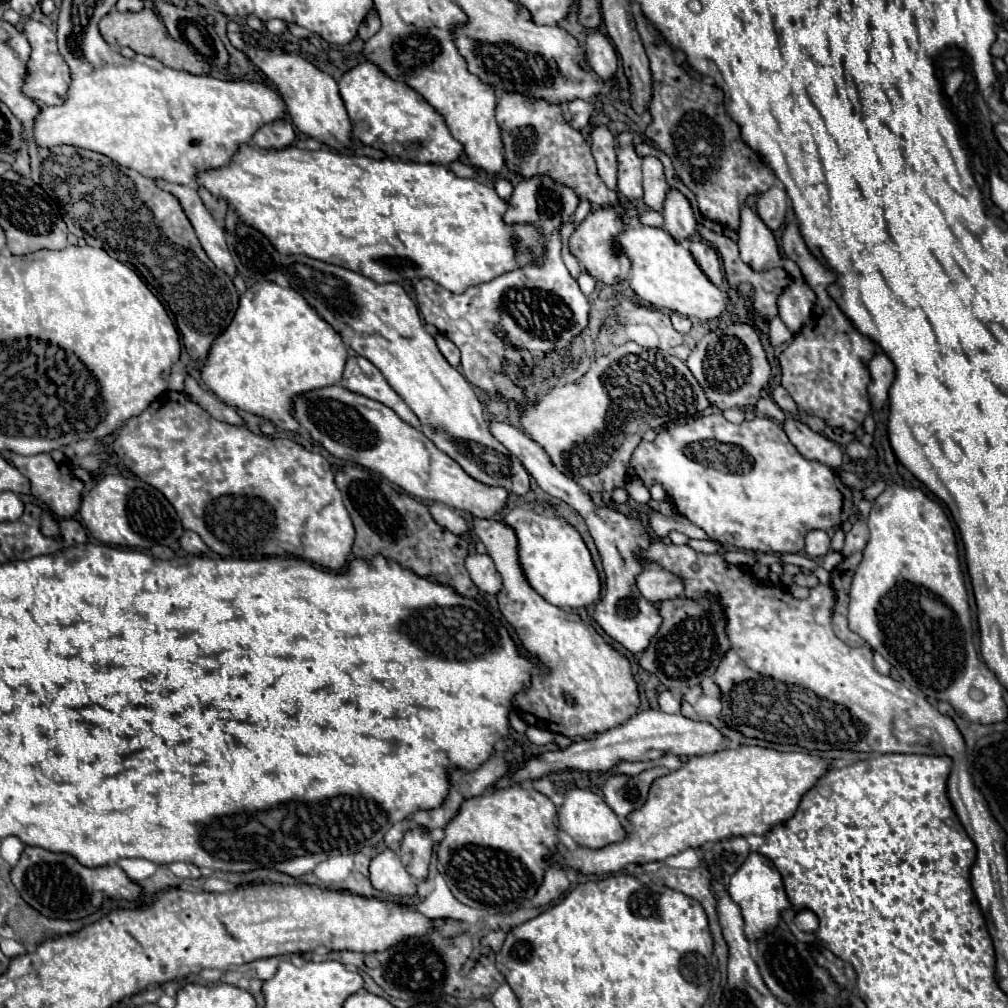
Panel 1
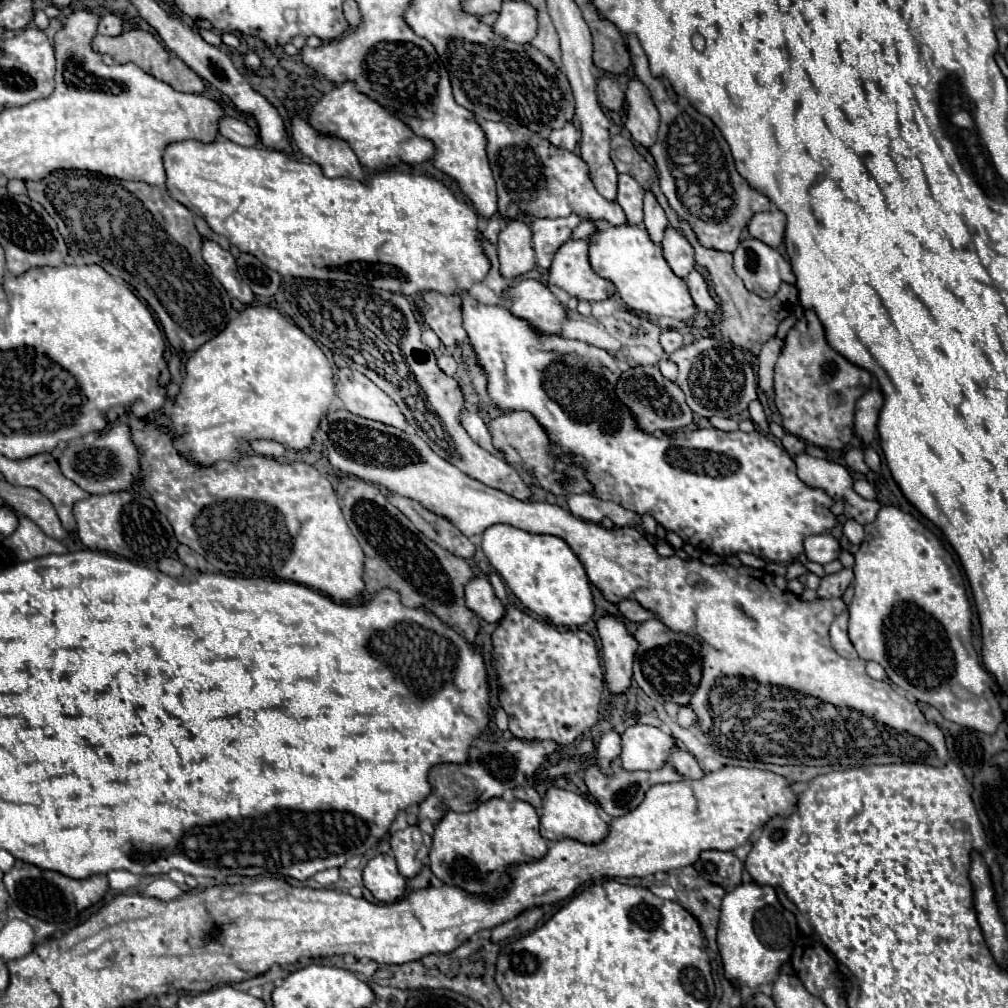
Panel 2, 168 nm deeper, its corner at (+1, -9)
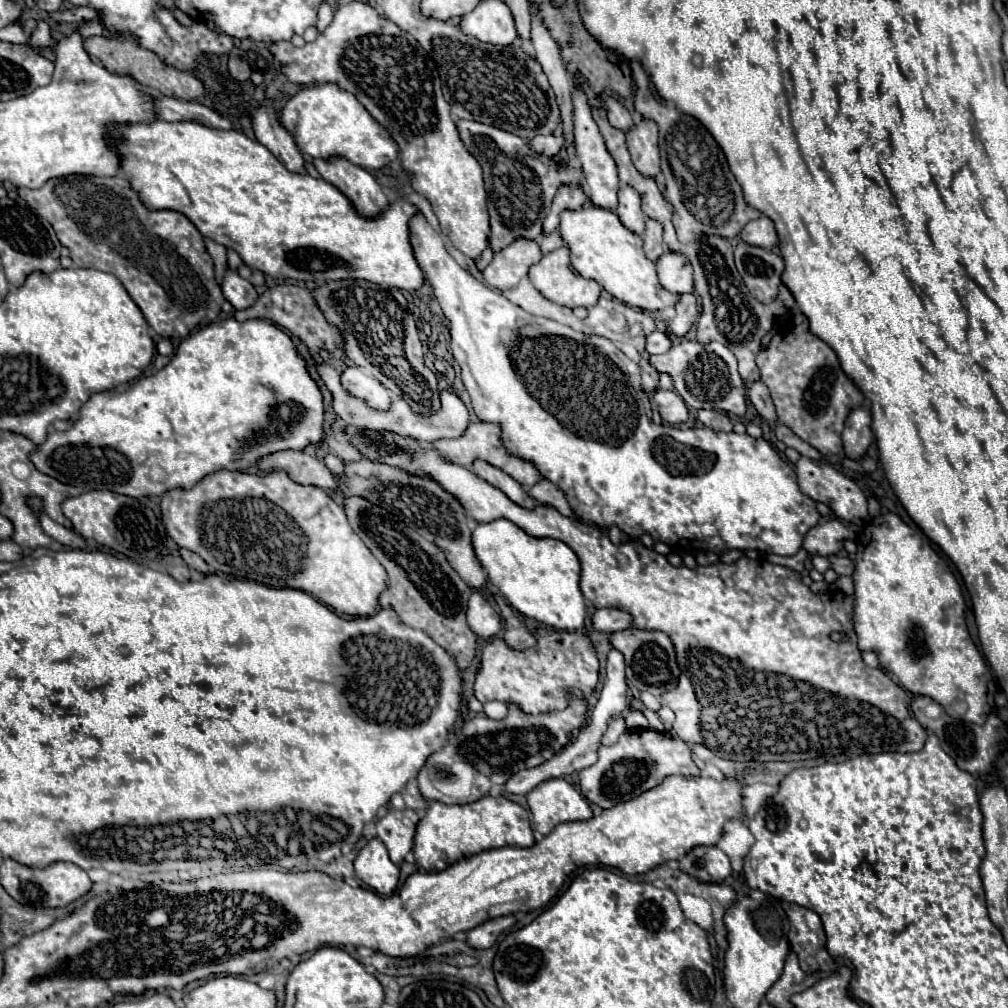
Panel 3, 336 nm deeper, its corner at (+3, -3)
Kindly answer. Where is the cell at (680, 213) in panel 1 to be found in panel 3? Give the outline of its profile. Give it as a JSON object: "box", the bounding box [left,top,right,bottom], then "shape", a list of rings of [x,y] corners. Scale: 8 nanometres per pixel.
{"box":[657,250,693,292],"shape":[[[667,250],[665,254],[661,254],[661,258],[657,260],[657,274],[661,284],[669,292],[693,292],[693,268],[687,256],[681,252]]]}

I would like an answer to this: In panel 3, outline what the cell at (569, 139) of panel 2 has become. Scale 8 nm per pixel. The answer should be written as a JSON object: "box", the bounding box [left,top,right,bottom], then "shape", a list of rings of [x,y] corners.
{"box":[531,134,565,156],"shape":[[[549,134],[549,136],[535,136],[531,140],[533,150],[547,154],[547,156],[557,156],[563,146],[565,146],[565,136],[563,134]]]}

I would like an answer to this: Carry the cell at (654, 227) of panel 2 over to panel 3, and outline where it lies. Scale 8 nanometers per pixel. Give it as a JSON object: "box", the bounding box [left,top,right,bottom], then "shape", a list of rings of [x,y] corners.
{"box":[643,218,665,262],"shape":[[[645,218],[643,242],[645,242],[645,254],[647,254],[647,258],[655,262],[661,256],[661,252],[665,252],[665,244],[663,244],[663,224],[657,222],[655,218]]]}

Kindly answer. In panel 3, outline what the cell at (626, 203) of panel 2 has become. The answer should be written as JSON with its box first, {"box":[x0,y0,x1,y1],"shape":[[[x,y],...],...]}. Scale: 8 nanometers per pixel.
{"box":[615,184,645,234],"shape":[[[625,184],[625,186],[619,188],[619,204],[617,204],[615,212],[631,232],[643,234],[645,214],[641,210],[641,196],[633,186]]]}

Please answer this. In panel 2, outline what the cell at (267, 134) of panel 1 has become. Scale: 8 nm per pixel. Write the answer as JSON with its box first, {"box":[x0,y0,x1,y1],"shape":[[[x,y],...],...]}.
{"box":[217,116,259,146],"shape":[[[223,116],[217,122],[217,134],[231,142],[241,144],[241,146],[255,146],[259,140],[259,136],[253,132],[253,128],[247,122],[235,120],[231,116]]]}

